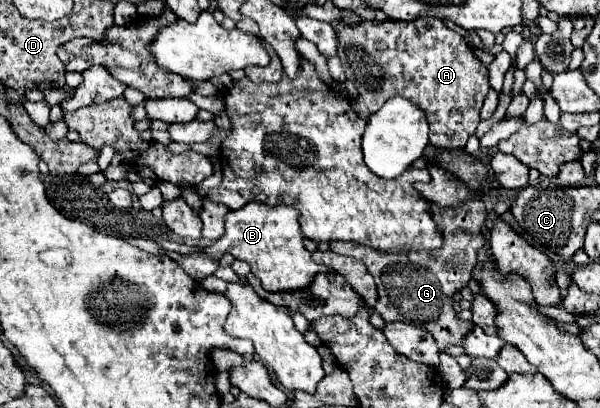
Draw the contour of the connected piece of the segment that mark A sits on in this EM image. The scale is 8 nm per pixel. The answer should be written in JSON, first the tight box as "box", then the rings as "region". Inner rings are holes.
{"box":[338,16,490,148],"region":[[[420,16],[418,20],[362,20],[358,28],[338,24],[338,58],[344,66],[346,78],[356,86],[360,98],[374,114],[388,98],[402,96],[426,112],[430,126],[430,144],[436,148],[464,148],[468,138],[476,132],[480,122],[480,108],[490,88],[486,80],[486,66],[472,56],[466,40],[450,30],[444,20],[436,16]]]}

